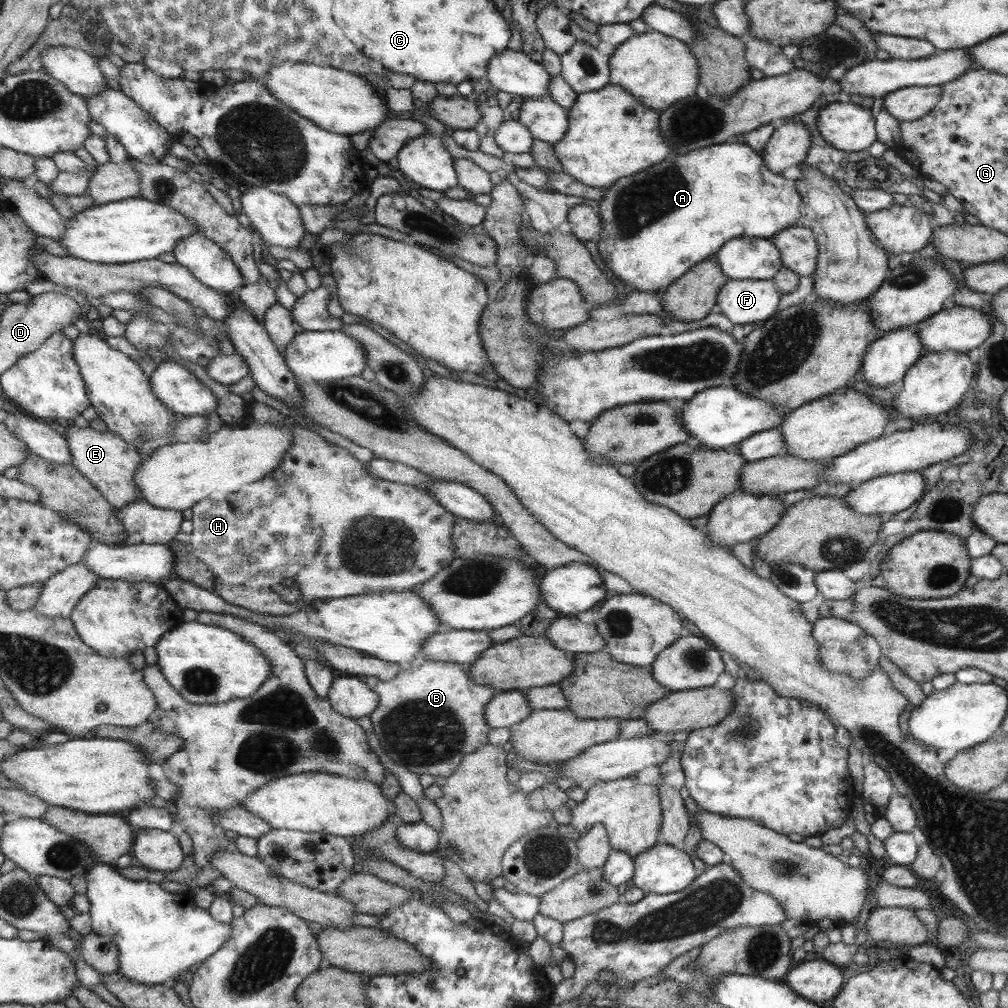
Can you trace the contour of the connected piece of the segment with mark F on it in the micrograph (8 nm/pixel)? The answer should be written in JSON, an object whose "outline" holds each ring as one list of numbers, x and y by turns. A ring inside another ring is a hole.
{"outline":[[728,279,717,292,715,307,731,324,751,324,767,320,779,302,779,292,773,279]]}

